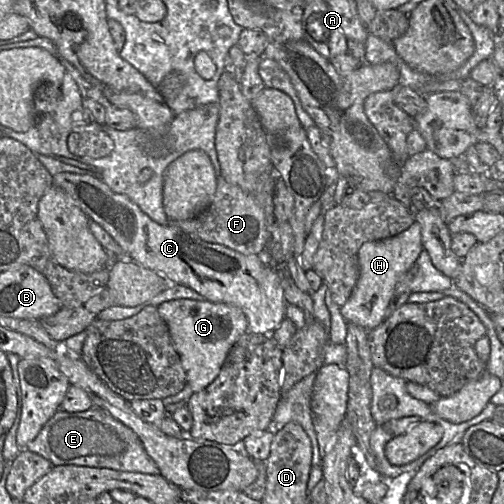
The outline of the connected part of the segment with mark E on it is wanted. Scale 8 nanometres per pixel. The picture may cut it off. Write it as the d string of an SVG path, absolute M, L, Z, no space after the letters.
M97 407L82 412L67 412L60 408L25 449L46 458L54 466L71 464L124 472L159 474L158 466L145 451L137 434Z

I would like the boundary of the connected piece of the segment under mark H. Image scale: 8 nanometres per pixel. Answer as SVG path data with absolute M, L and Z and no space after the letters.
M416 221L394 237L364 243L358 251L359 278L356 286L347 302L340 307L347 323L357 324L368 331L377 328L387 316L397 284L415 264L422 250L421 228Z

